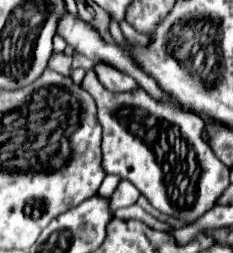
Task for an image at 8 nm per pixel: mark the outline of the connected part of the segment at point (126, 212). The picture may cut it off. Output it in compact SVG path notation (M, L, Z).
M130 205L130 207L122 207L114 213L114 217L120 217L120 219L140 219L144 221L146 225L150 225L152 229L160 229L160 231L172 231L172 227L164 221L158 221L156 217L152 217L150 213L146 213L140 205Z

